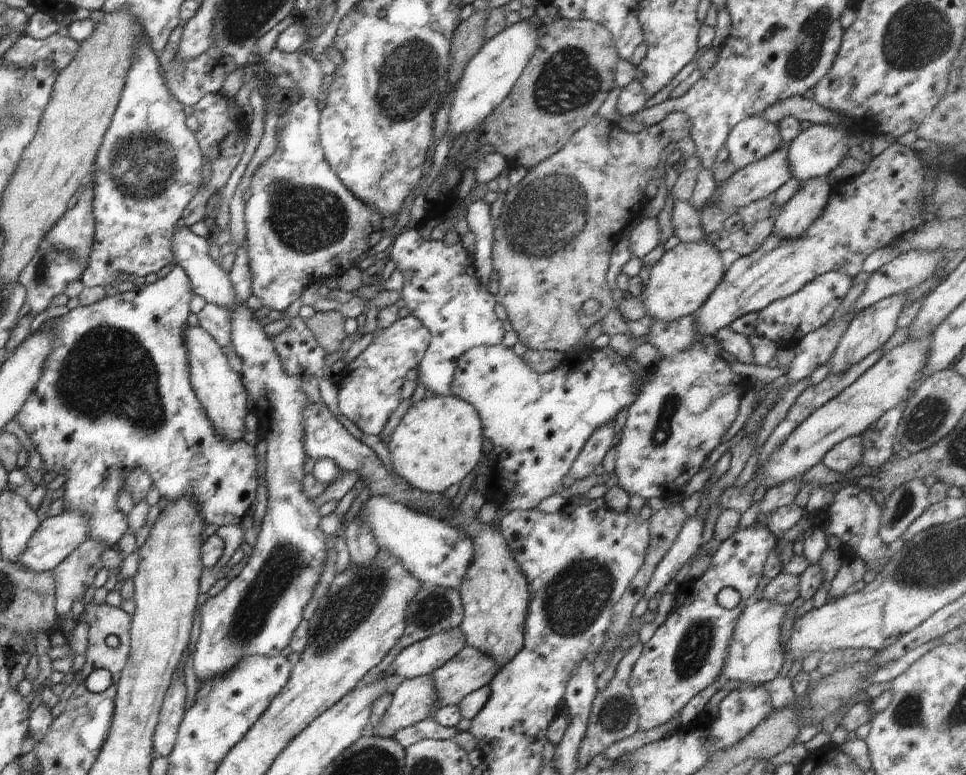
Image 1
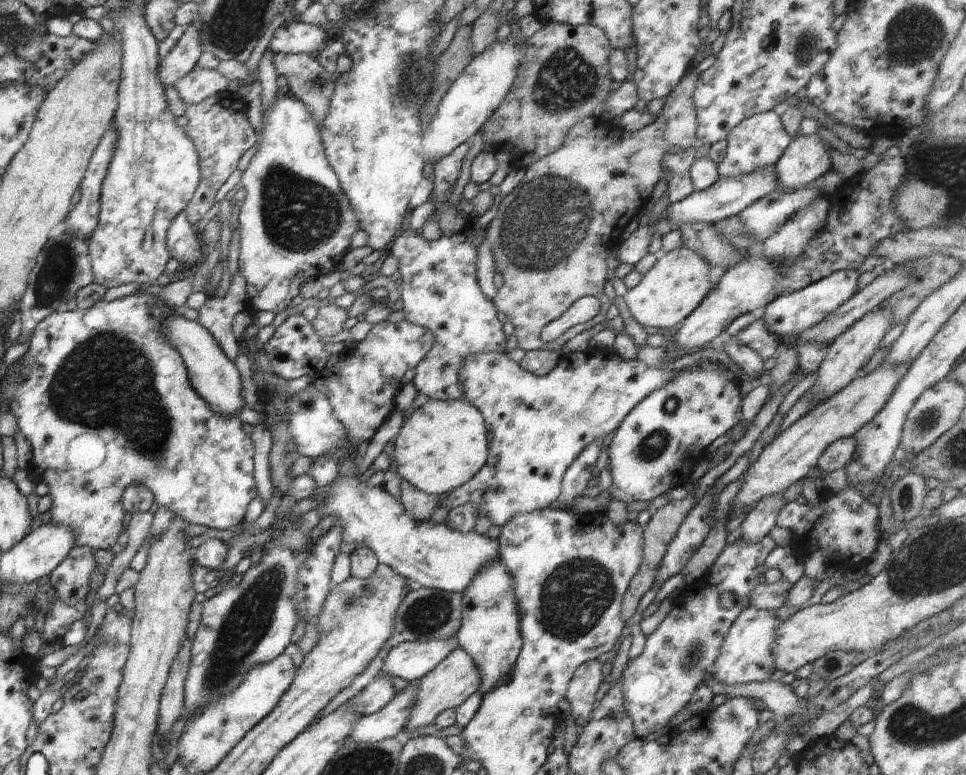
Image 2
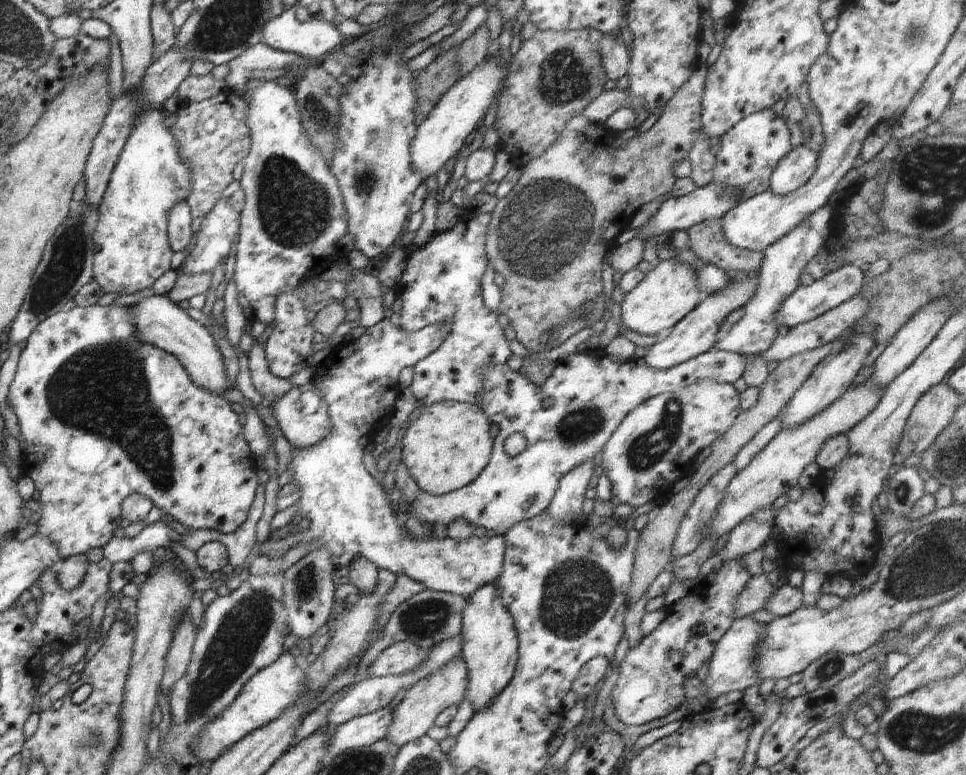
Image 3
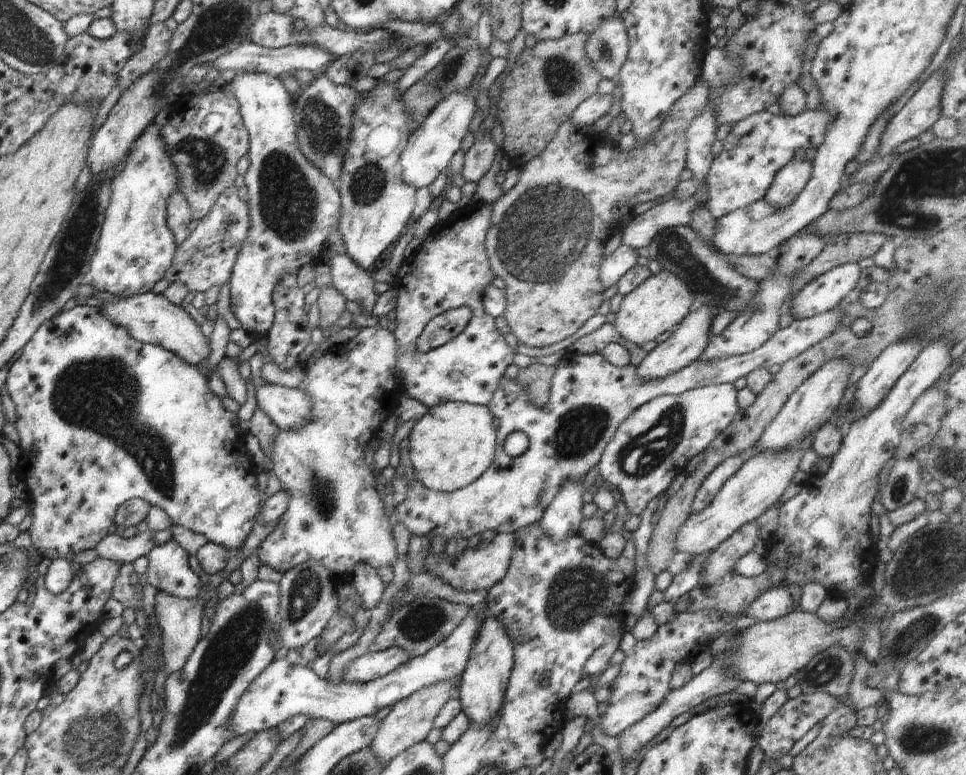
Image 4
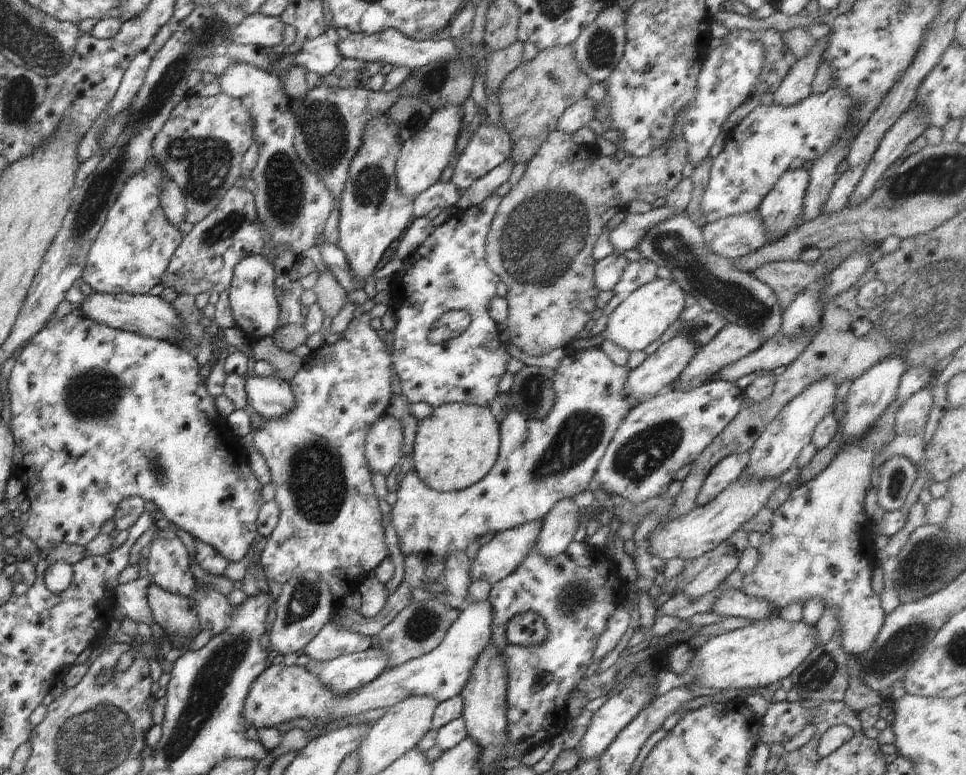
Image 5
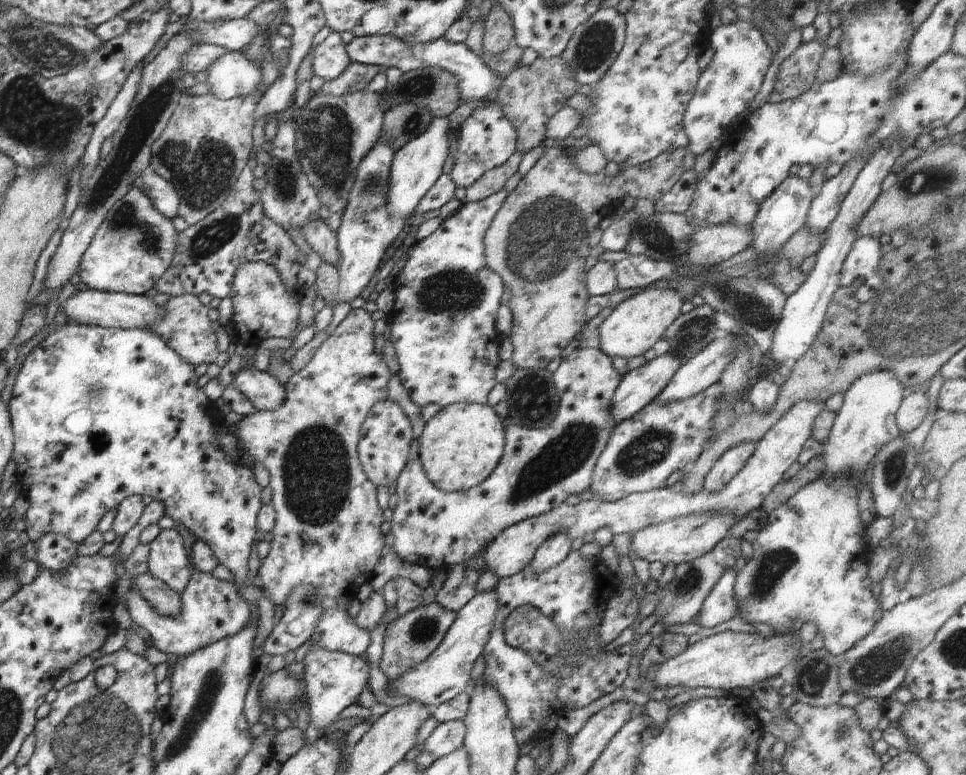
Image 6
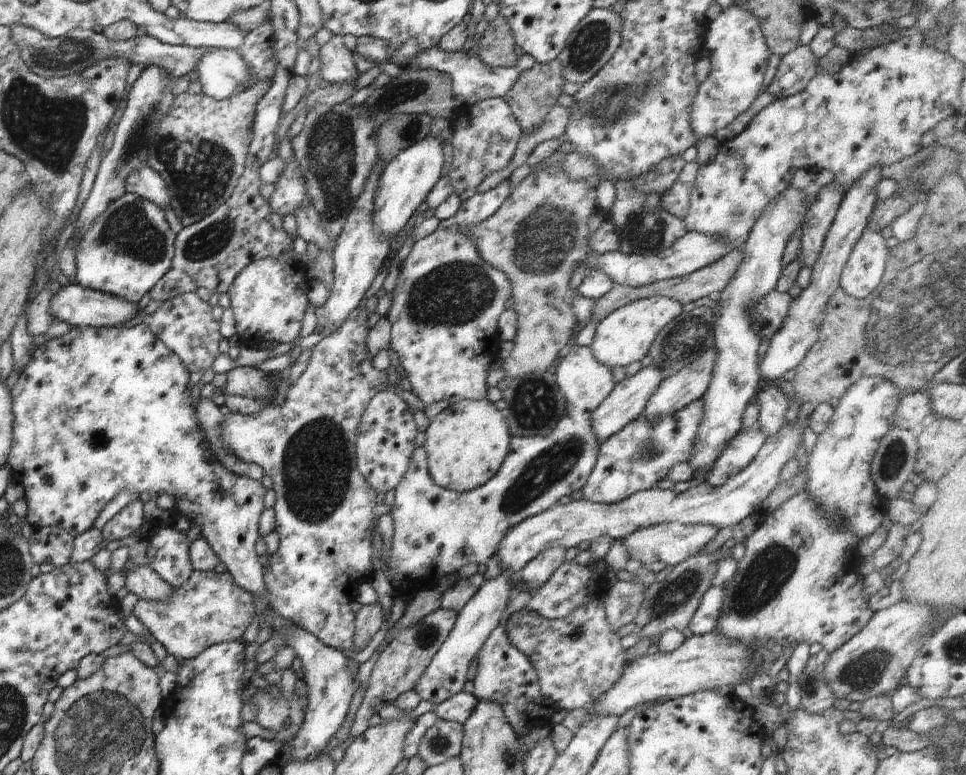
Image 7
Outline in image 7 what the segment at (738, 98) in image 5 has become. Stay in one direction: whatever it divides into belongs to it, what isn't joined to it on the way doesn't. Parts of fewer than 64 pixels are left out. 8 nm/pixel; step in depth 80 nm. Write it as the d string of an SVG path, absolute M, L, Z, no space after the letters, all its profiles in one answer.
M736 4L709 23L702 47L710 58L711 69L706 79L699 83L689 116L691 129L698 142L706 137L714 137L716 130L728 126L754 102L762 88L770 56L760 20L746 6Z

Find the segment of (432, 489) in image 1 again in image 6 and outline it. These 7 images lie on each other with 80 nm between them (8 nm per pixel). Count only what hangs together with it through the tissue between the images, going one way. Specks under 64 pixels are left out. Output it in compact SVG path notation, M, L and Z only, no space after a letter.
M454 403L425 422L418 442L419 461L430 482L446 492L465 491L485 481L496 468L505 445L503 420L488 404Z

